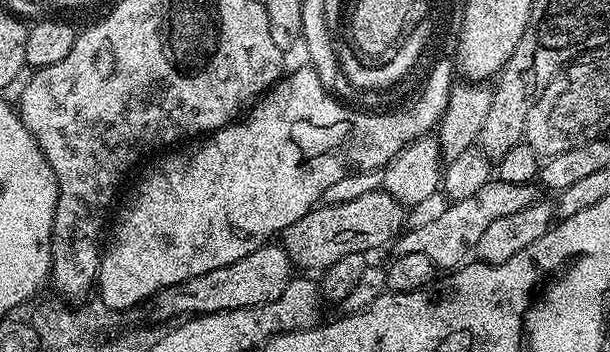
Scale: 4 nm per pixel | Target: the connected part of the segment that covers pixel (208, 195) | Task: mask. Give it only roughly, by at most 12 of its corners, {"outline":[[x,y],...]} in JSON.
{"outline":[[311,65],[163,154],[117,208],[111,311],[238,263],[439,126]]}

